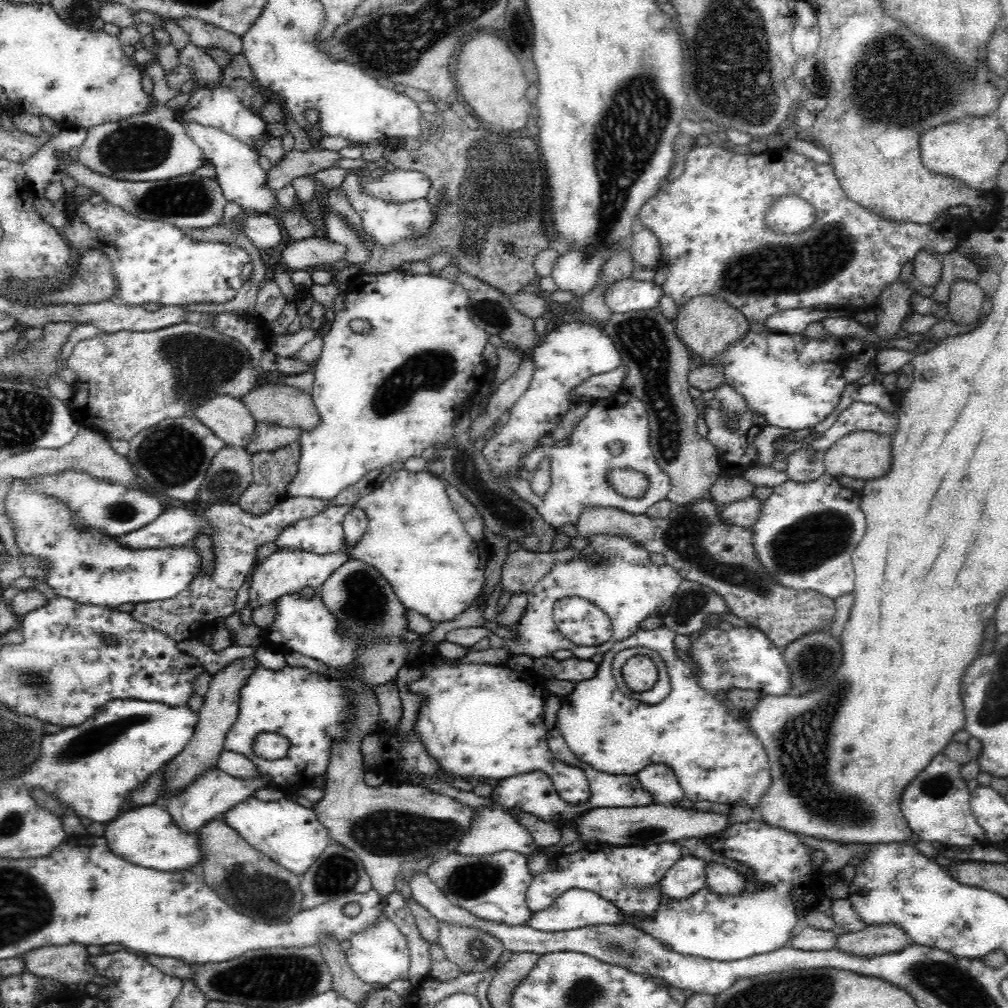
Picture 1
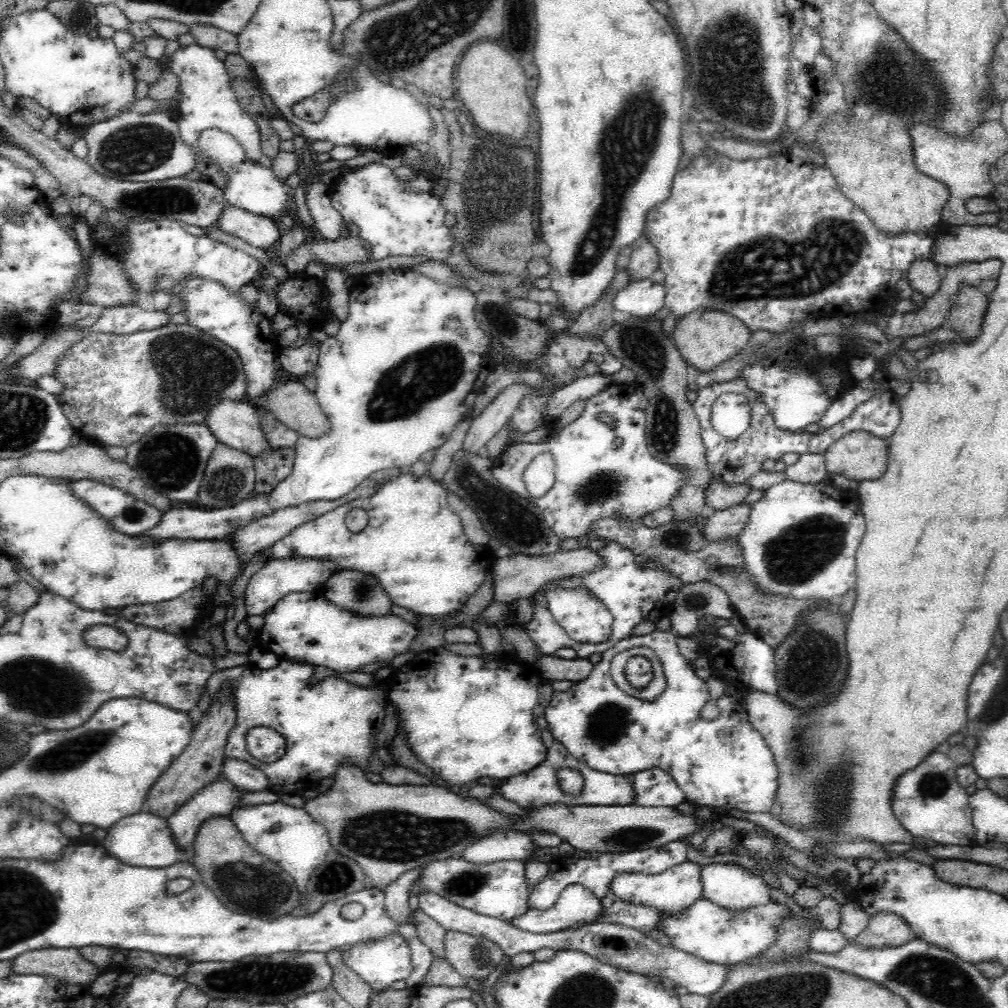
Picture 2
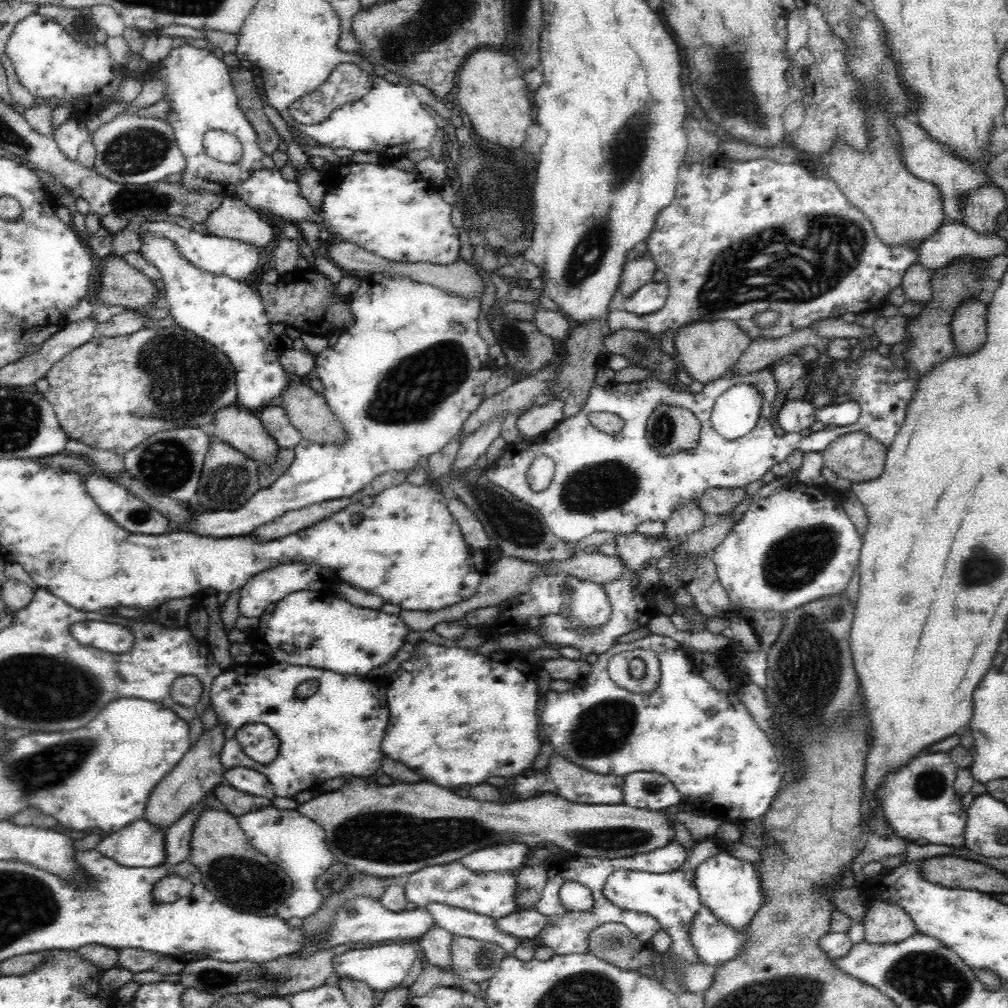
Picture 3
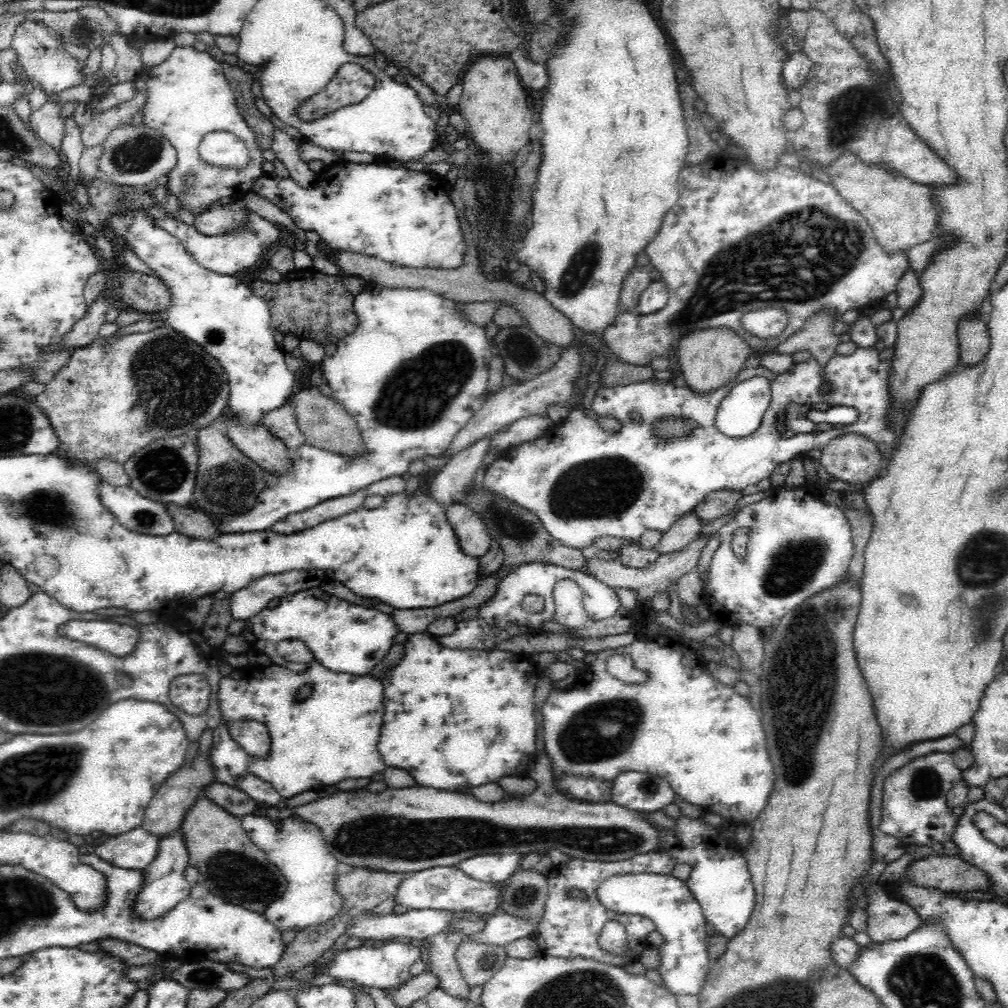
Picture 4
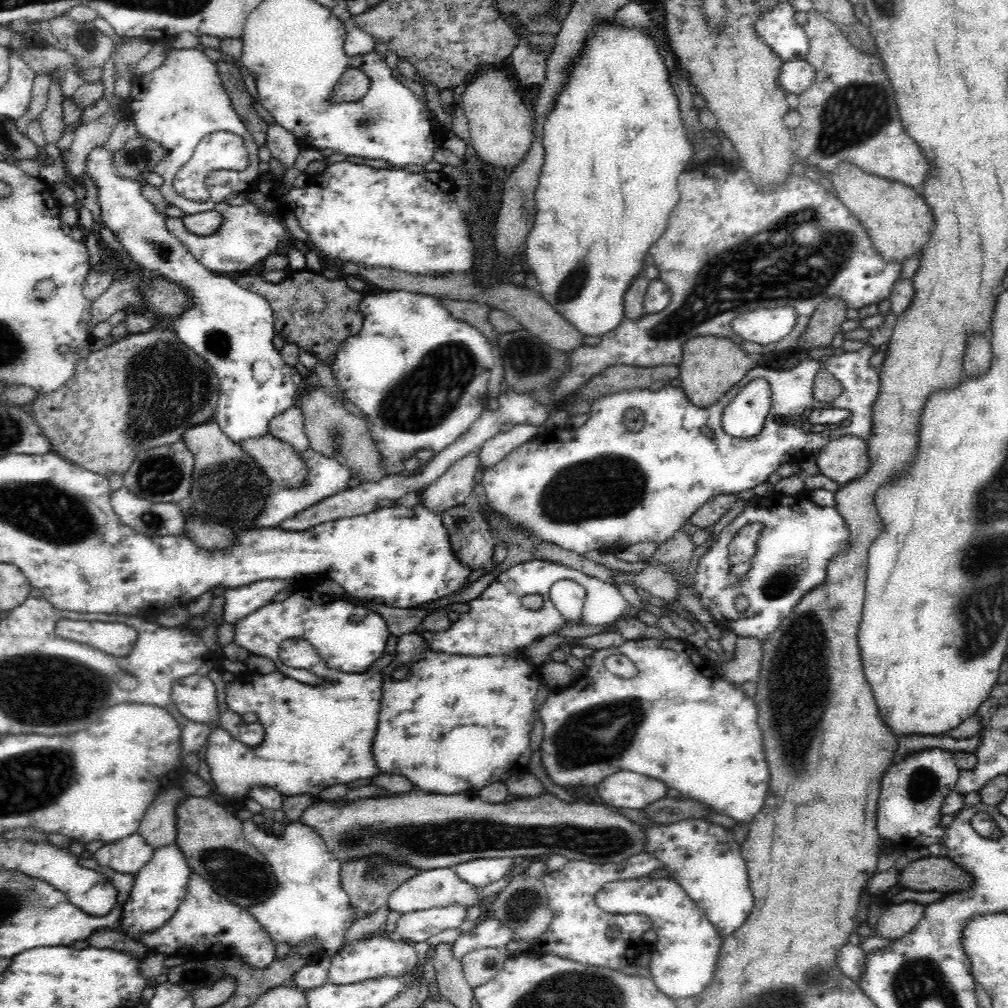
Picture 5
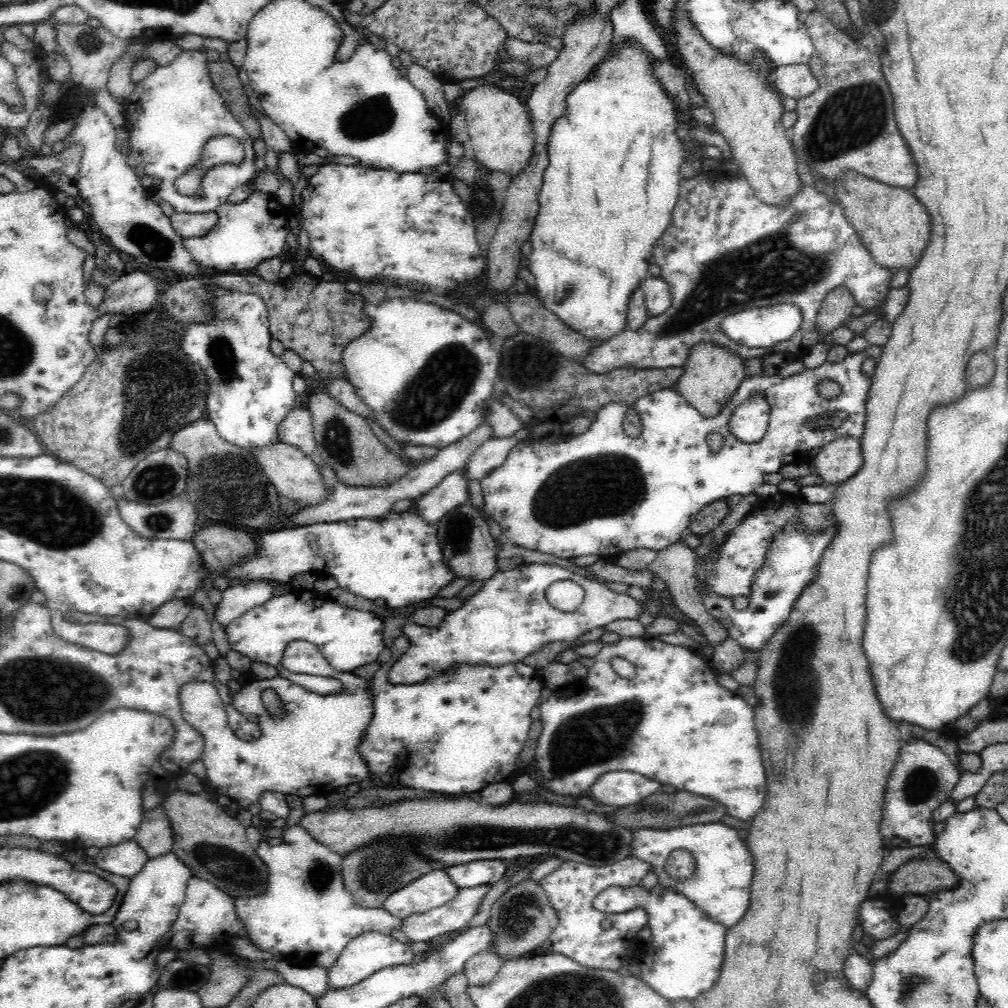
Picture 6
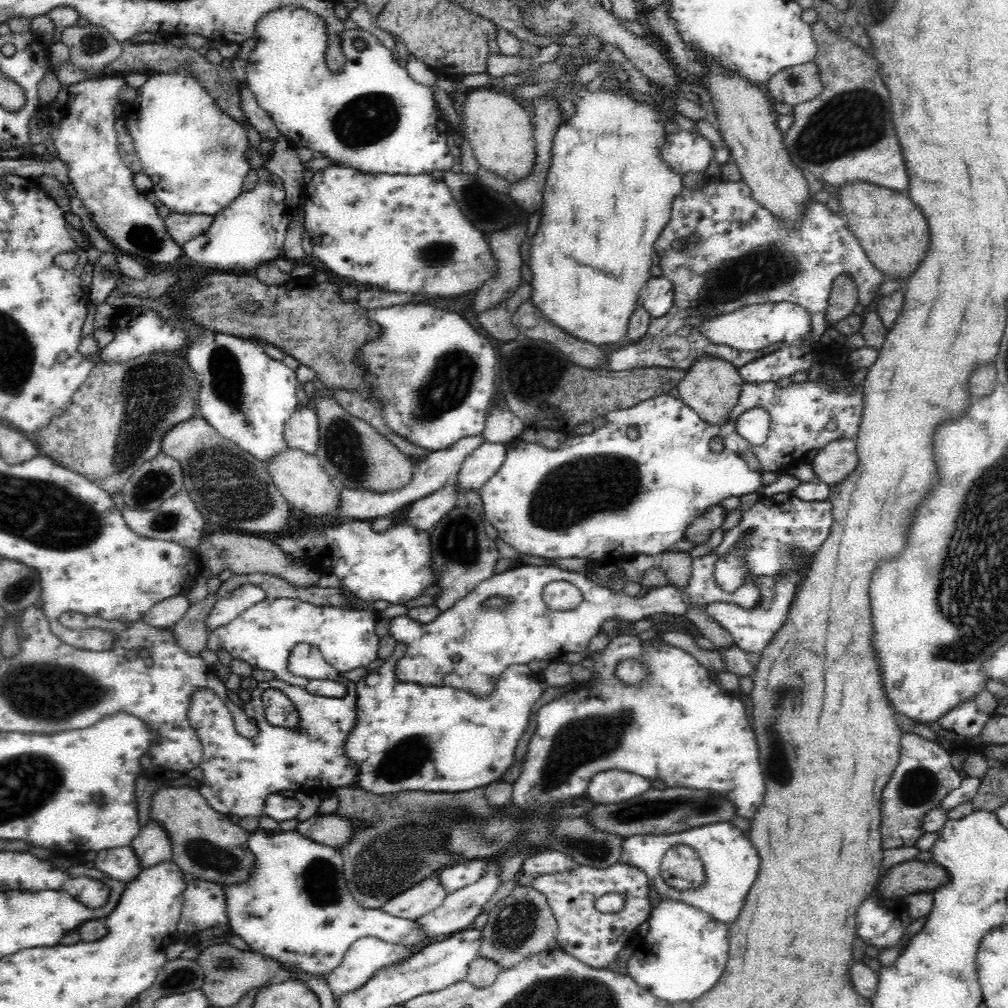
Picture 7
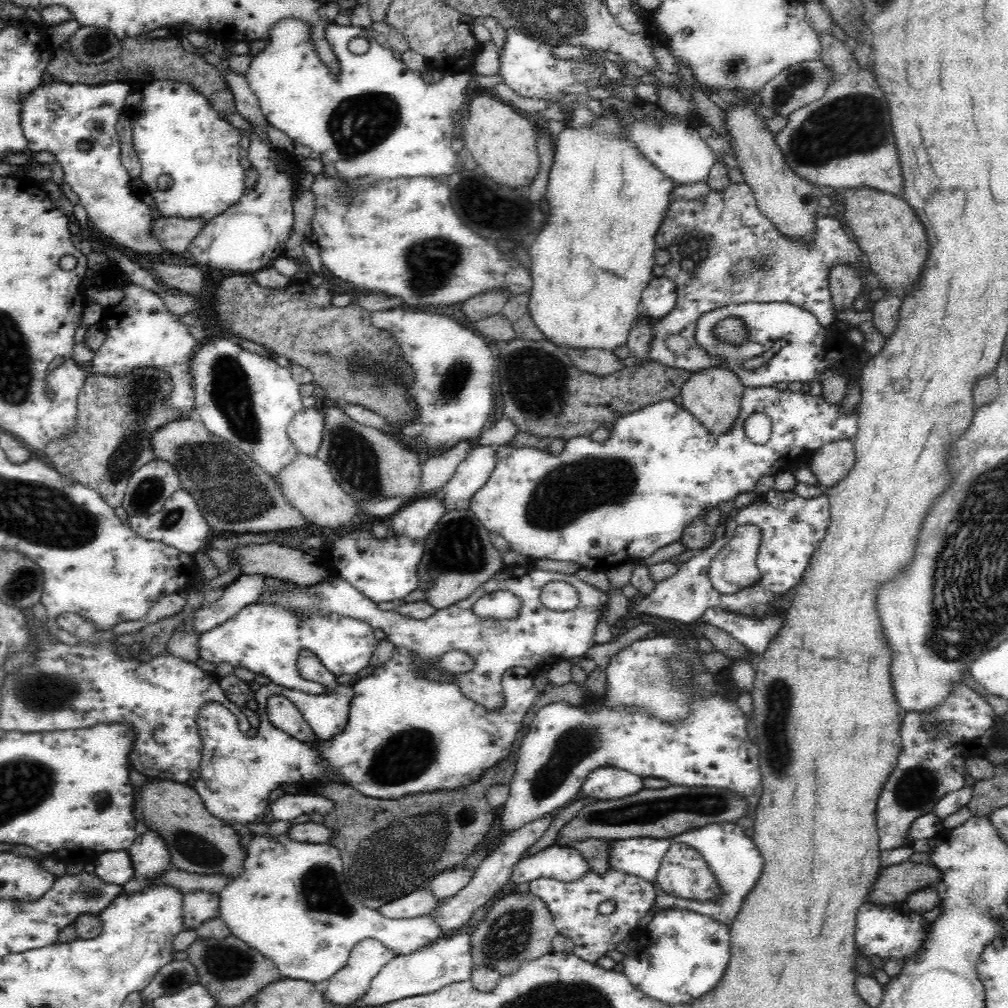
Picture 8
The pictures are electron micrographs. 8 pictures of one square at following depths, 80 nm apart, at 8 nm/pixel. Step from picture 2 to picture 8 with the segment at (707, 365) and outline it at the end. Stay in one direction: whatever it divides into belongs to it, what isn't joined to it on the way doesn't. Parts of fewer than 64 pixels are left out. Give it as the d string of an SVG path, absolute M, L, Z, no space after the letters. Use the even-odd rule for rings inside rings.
M710 366L701 373L693 375L681 386L679 403L692 413L695 420L699 421L708 432L714 435L723 435L732 430L734 422L739 418L741 398L744 385L740 379L726 367Z

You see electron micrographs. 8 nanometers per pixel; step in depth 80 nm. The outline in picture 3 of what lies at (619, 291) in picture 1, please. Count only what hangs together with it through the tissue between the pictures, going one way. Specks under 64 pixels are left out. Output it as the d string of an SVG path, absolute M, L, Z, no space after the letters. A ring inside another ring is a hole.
M656 283L642 285L631 297L624 300L626 312L633 315L649 315L660 310L668 298L669 291L665 283Z

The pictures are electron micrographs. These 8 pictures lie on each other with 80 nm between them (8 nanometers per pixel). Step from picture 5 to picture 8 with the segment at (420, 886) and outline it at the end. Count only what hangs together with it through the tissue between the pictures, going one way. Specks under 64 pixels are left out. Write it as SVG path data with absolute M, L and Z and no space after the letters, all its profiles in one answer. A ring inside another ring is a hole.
M428 889L416 890L403 897L384 904L378 912L392 920L416 918L432 911L437 906L437 898Z

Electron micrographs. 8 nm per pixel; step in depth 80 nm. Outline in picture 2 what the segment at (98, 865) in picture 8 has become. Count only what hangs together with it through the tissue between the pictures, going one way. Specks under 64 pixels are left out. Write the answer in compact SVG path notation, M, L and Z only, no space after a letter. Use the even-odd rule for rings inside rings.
M146 810L122 817L113 824L106 832L106 836L102 836L102 847L106 849L108 855L116 857L122 863L137 867L164 868L170 864L180 863L187 857L192 859L191 852L182 851L176 847L167 820Z

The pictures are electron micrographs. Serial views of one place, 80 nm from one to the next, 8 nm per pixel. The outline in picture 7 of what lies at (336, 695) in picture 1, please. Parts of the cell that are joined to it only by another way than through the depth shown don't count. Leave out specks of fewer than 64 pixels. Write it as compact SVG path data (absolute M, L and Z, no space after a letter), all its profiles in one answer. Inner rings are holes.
M298 644L290 654L290 671L302 678L314 680L334 680L344 685L348 691L342 698L324 698L314 696L285 684L281 680L258 683L258 688L250 692L252 700L244 704L243 711L256 718L258 734L252 738L244 738L235 727L233 714L216 694L209 690L196 692L193 707L193 723L196 734L203 746L203 758L199 767L203 778L198 791L216 812L224 816L252 817L260 821L264 817L266 799L280 790L313 793L346 787L355 782L359 769L345 758L344 742L352 728L358 722L358 694L356 683L336 672L327 664L322 654L310 644ZM268 689L280 690L294 704L299 717L299 729L292 731L274 727L262 714L263 693Z

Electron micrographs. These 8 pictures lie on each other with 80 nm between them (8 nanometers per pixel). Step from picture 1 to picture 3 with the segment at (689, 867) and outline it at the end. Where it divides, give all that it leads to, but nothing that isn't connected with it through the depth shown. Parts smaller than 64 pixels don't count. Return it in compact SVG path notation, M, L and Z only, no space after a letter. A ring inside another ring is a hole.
M618 869L605 880L603 895L618 909L655 917L660 930L664 930L670 936L670 952L674 953L678 960L686 961L687 964L702 963L697 950L689 942L689 925L693 923L697 910L703 906L699 892L696 891L695 876L680 869L660 874Z

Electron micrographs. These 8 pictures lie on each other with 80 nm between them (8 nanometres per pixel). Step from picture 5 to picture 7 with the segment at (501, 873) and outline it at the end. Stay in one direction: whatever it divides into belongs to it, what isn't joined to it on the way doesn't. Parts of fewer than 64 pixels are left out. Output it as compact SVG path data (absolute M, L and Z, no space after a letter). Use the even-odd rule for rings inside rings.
M476 859L452 864L450 867L440 869L438 877L440 884L447 889L447 894L452 894L469 884L474 884L483 875L483 859Z

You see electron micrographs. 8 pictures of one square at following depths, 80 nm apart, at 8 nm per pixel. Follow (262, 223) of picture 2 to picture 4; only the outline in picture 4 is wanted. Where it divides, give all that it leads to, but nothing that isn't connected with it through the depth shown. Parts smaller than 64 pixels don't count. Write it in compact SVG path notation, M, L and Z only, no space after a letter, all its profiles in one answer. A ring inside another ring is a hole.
M240 200L229 206L217 205L203 214L196 215L192 226L196 231L204 233L204 236L226 234L232 228L243 226L244 210L245 206Z

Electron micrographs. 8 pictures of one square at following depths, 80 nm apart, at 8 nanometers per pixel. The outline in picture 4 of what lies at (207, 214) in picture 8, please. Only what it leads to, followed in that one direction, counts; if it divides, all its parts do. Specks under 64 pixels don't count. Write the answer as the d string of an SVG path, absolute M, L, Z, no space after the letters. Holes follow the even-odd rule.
M175 47L162 64L143 69L132 82L135 94L142 93L146 97L138 108L142 117L140 124L162 133L176 150L177 162L164 175L168 177L164 188L180 200L182 209L194 216L203 214L214 208L219 200L224 200L224 197L237 198L252 191L260 176L266 174L262 170L263 150L256 141L255 133L239 113L221 63L216 62L206 51L196 51L194 47ZM220 131L231 132L246 144L249 162L244 170L211 166L201 160L199 145L203 136Z

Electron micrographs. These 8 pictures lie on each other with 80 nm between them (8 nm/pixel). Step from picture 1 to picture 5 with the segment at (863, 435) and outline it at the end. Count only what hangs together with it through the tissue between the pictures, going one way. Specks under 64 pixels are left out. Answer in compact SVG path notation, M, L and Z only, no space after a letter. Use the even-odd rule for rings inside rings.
M840 436L827 442L815 454L819 474L838 486L851 483L871 468L867 441L857 436Z

